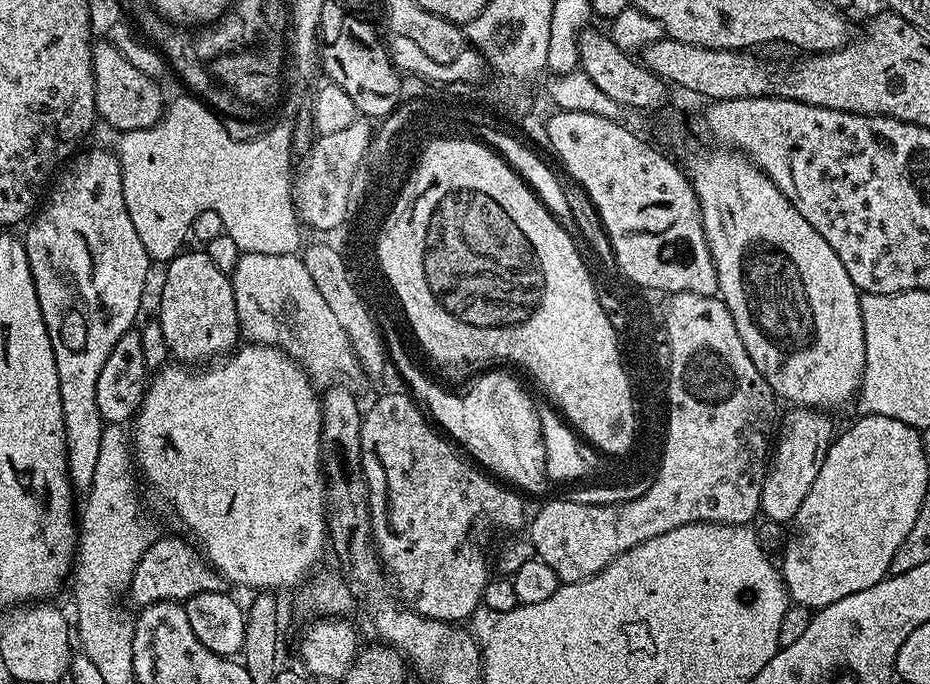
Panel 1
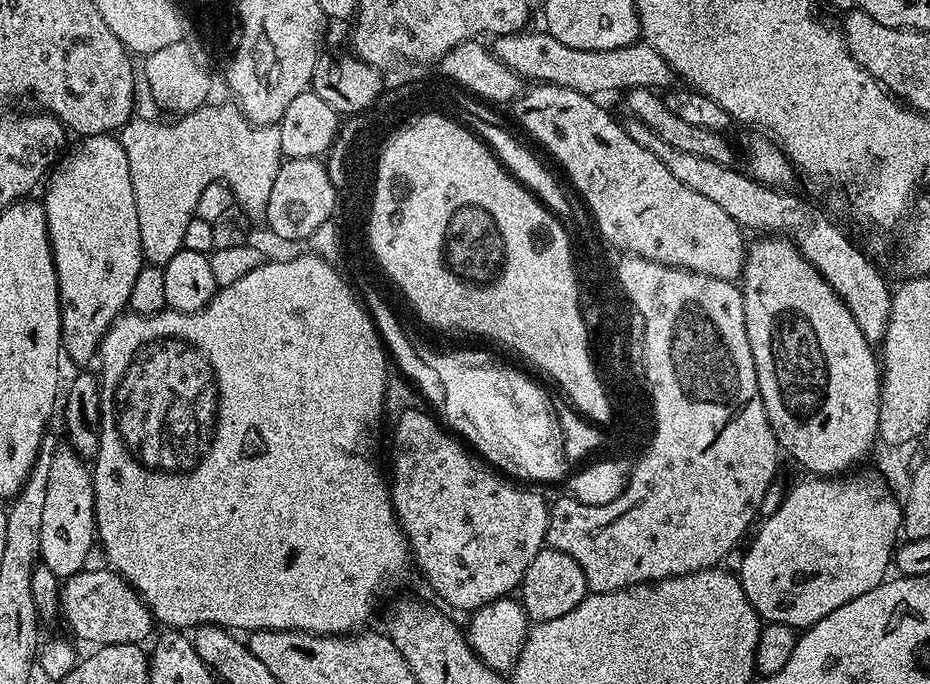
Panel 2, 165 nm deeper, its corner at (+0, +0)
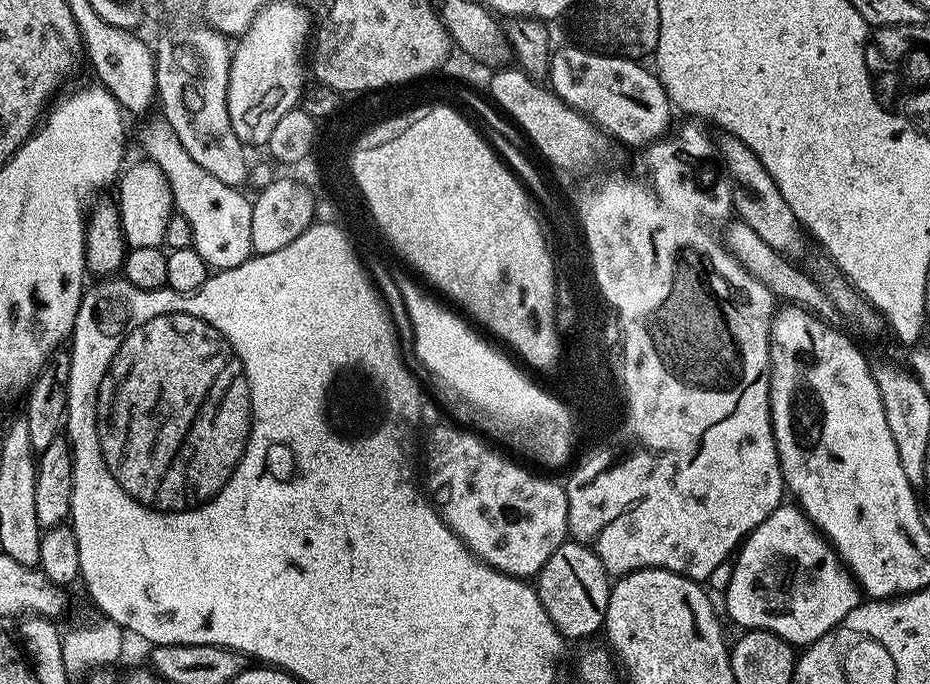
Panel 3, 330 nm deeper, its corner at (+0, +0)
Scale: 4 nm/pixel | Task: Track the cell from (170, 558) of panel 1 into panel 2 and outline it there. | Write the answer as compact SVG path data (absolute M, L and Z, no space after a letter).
M101 566L99 568L88 568L87 570L78 573L76 576L67 577L63 581L60 590L60 610L62 613L63 623L68 623L68 628L77 636L80 640L85 640L86 643L92 644L88 646L99 646L101 644L140 644L144 642L144 639L152 632L152 627L154 627L154 621L152 619L152 612L144 605L144 601L140 599L140 595L137 594L135 588L131 584L127 584L124 581L123 576L119 576L117 572L109 570L107 567Z

